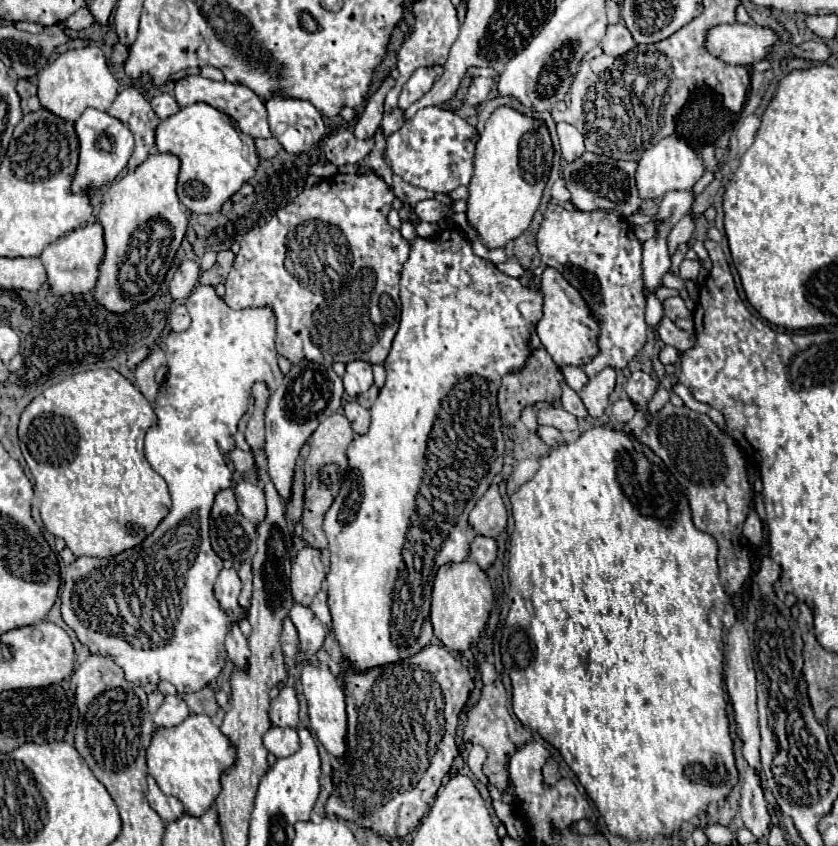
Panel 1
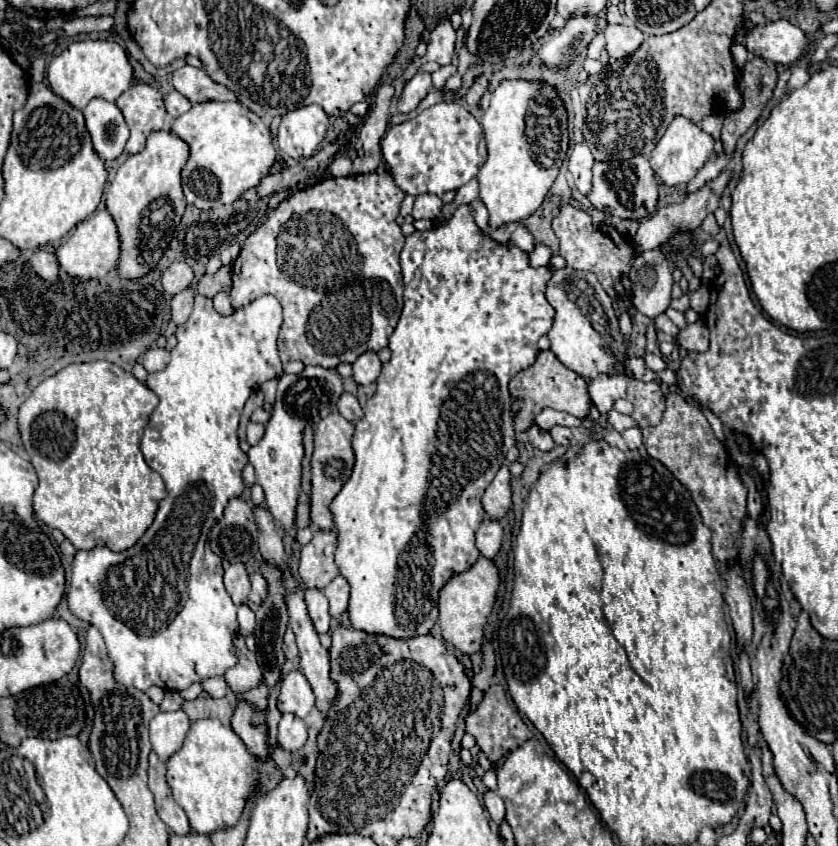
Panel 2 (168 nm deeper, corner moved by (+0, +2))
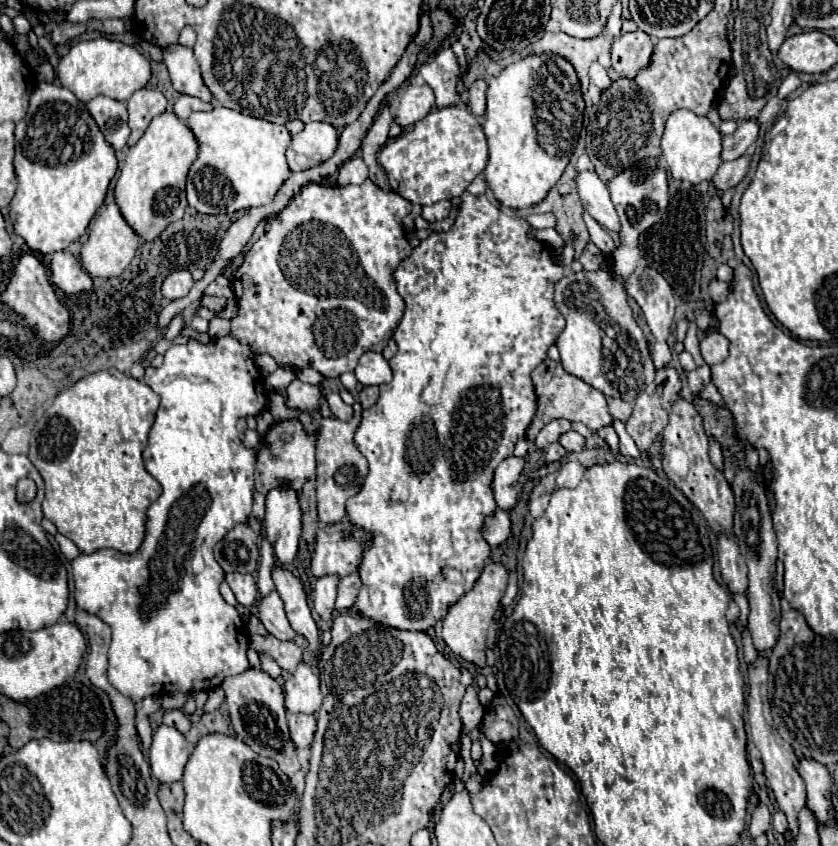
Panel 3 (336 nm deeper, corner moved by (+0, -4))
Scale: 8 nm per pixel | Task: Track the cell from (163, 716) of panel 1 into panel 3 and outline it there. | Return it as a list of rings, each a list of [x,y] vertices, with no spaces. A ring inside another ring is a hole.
[[[161,724],[153,732],[151,744],[151,774],[161,782],[175,782],[183,776],[183,766],[189,758],[189,742],[177,728]]]

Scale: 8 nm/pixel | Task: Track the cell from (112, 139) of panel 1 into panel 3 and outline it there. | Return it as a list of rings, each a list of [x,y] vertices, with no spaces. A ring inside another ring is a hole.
[[[97,96],[87,102],[87,110],[95,118],[99,130],[103,132],[105,140],[113,146],[113,150],[121,150],[129,138],[125,104],[107,96]]]

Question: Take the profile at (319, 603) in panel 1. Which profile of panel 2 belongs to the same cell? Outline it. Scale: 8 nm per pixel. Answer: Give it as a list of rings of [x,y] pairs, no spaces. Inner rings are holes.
[[[337,576],[329,582],[329,586],[325,586],[323,592],[329,598],[329,614],[339,620],[349,606],[349,582],[343,576]]]

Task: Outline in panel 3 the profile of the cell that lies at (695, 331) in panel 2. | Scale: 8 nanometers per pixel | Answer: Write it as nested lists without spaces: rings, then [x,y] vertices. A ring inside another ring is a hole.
[[[709,332],[699,342],[699,348],[701,348],[705,362],[711,366],[711,364],[719,364],[721,360],[725,360],[725,356],[729,352],[729,342],[719,332]]]

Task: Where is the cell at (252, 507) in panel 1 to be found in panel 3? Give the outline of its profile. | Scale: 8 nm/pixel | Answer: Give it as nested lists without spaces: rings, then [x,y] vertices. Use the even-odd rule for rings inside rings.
[[[275,564],[271,574],[273,574],[275,590],[285,604],[285,614],[291,628],[297,632],[297,636],[307,640],[307,648],[311,652],[319,652],[319,644],[321,644],[319,632],[311,616],[311,608],[307,606],[307,594],[303,590],[303,584],[281,564]]]

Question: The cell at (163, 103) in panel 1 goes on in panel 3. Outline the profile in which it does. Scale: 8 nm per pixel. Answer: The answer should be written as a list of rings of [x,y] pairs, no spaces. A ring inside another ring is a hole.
[[[179,96],[177,102],[173,104],[173,114],[179,118],[179,120],[187,120],[191,112],[195,110],[209,110],[211,106],[193,98],[193,96]]]

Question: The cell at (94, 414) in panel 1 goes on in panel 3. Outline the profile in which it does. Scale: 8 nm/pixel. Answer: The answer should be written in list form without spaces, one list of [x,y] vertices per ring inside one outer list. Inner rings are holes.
[[[109,368],[109,370],[99,370],[99,372],[93,372],[93,374],[87,374],[83,376],[81,380],[77,380],[71,388],[59,392],[55,398],[53,398],[53,404],[43,412],[43,416],[35,422],[33,430],[31,430],[31,448],[29,448],[29,460],[33,462],[33,466],[39,470],[39,474],[43,476],[43,482],[45,482],[45,498],[43,498],[43,514],[47,520],[51,520],[55,526],[57,526],[57,532],[67,536],[69,540],[75,542],[75,546],[83,552],[83,554],[93,554],[95,550],[101,550],[101,548],[113,548],[117,552],[123,552],[123,554],[133,554],[139,550],[139,546],[143,544],[143,538],[145,538],[145,524],[147,524],[147,508],[161,496],[161,484],[157,484],[157,480],[145,470],[143,466],[143,460],[141,460],[141,452],[147,444],[147,434],[149,434],[149,428],[155,420],[155,412],[159,408],[159,396],[143,382],[115,370],[115,368]]]

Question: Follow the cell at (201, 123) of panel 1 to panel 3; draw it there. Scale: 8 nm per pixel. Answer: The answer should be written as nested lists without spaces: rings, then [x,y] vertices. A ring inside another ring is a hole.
[[[215,106],[209,112],[193,112],[187,120],[187,126],[199,144],[199,156],[187,174],[187,202],[201,214],[233,214],[241,208],[269,204],[291,174],[285,160],[285,148],[289,146],[291,134],[285,126],[245,116],[225,106]]]

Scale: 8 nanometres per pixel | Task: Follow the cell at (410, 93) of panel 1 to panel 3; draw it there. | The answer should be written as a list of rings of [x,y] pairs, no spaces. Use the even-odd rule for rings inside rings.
[[[427,84],[421,86],[407,86],[395,114],[395,122],[399,126],[413,126],[417,120],[425,118],[435,104],[435,94]]]

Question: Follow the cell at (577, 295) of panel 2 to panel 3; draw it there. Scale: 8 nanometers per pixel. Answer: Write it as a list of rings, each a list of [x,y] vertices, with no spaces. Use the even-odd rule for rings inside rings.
[[[595,270],[595,272],[577,272],[567,274],[555,284],[555,306],[561,310],[561,314],[567,320],[565,330],[557,338],[557,348],[561,354],[563,368],[587,382],[589,386],[601,390],[605,396],[611,398],[623,398],[625,402],[631,402],[647,388],[647,384],[655,378],[655,366],[649,356],[647,340],[633,320],[633,314],[627,306],[627,296],[623,290],[623,284],[607,270]]]

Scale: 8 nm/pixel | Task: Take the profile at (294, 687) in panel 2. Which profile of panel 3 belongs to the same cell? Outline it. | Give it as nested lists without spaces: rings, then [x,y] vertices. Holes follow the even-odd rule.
[[[299,664],[297,670],[285,680],[285,708],[287,712],[315,714],[321,706],[321,690],[317,674],[307,666]]]

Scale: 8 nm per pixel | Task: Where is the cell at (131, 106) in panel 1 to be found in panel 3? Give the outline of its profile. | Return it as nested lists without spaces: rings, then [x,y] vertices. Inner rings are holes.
[[[141,88],[127,100],[127,108],[129,108],[129,128],[131,128],[129,146],[135,146],[137,140],[145,134],[149,122],[167,110],[167,98],[159,90]]]

